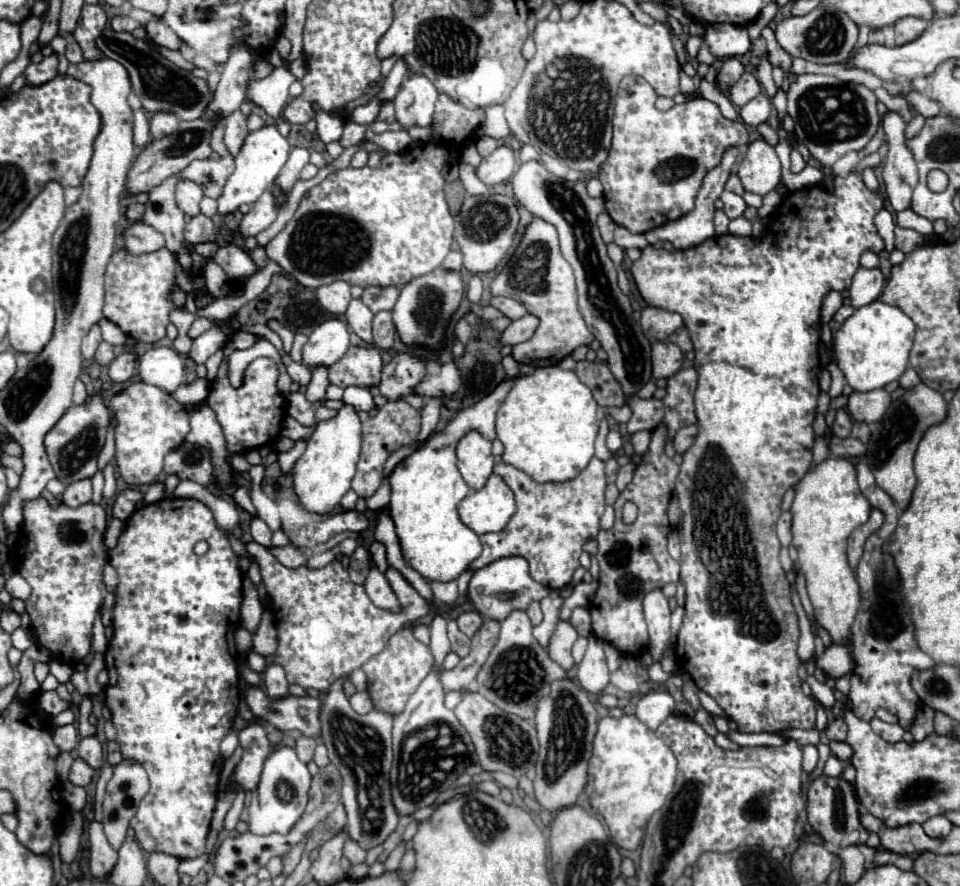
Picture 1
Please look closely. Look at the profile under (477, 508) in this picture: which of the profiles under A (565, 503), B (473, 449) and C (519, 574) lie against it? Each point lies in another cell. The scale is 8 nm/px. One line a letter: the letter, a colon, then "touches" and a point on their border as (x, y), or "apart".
A: touches (514, 501)
B: touches (484, 484)
C: apart

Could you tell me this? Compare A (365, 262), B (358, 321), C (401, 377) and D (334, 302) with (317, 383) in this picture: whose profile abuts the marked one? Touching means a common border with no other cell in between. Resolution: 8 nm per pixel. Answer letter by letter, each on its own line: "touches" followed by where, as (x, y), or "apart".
A: apart
B: apart
C: apart
D: apart

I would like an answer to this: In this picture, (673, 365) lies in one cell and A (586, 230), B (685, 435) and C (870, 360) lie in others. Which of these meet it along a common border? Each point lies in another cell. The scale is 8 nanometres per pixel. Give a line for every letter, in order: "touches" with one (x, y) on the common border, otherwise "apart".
A: touches (650, 360)
B: apart
C: apart

